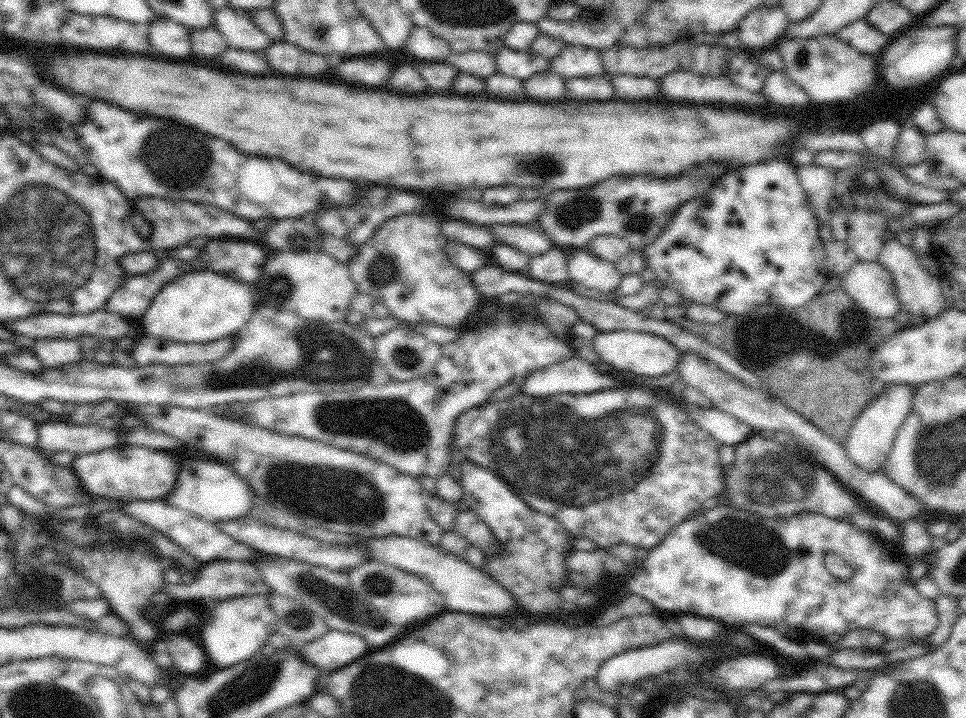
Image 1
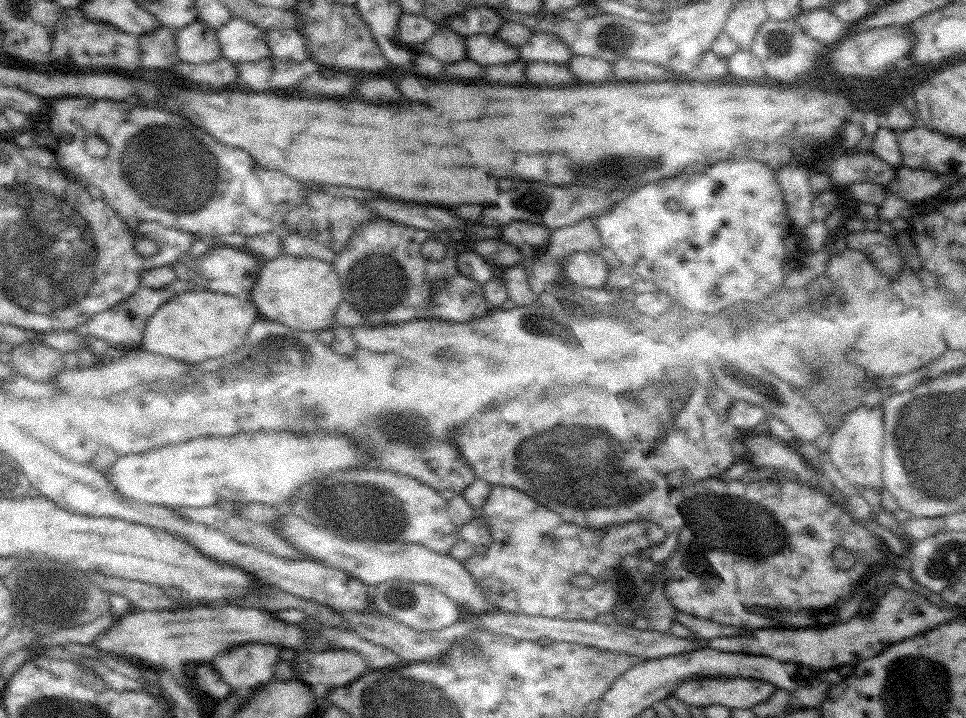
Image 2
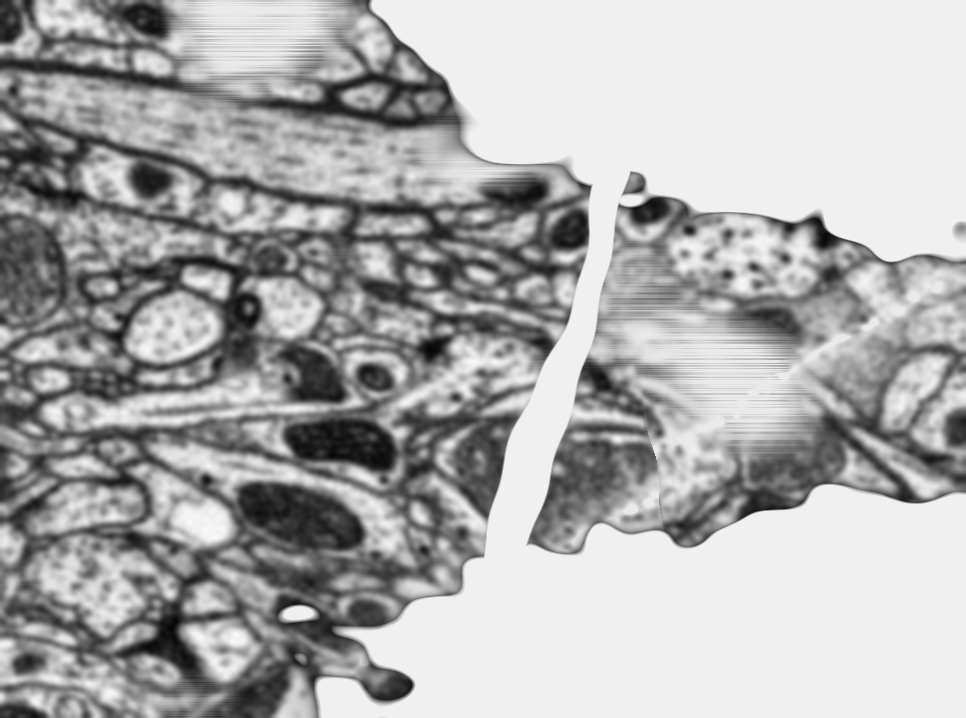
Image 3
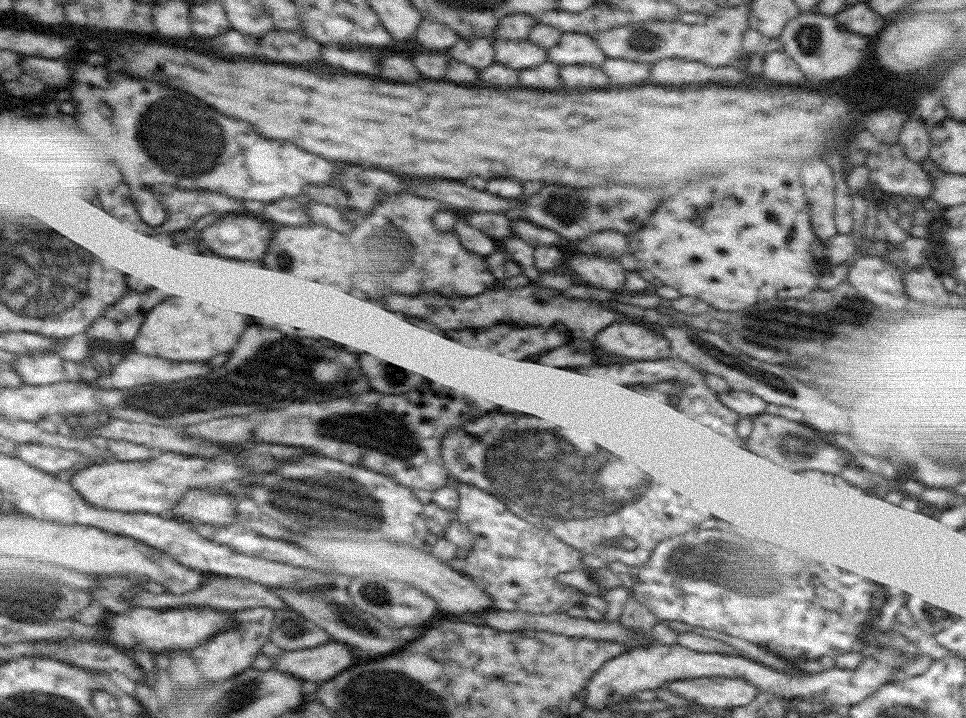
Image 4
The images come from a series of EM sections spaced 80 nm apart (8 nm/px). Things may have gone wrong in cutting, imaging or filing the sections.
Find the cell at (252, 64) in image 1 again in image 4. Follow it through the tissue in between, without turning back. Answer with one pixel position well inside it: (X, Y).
(233, 43)

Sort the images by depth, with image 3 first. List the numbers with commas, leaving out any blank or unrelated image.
3, 1, 4, 2

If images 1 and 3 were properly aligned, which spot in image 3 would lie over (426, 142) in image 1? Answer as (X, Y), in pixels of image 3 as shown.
(403, 165)

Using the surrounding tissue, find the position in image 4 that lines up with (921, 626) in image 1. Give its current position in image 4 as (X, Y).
(909, 657)

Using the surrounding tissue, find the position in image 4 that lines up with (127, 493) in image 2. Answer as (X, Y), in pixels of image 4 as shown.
(99, 499)

